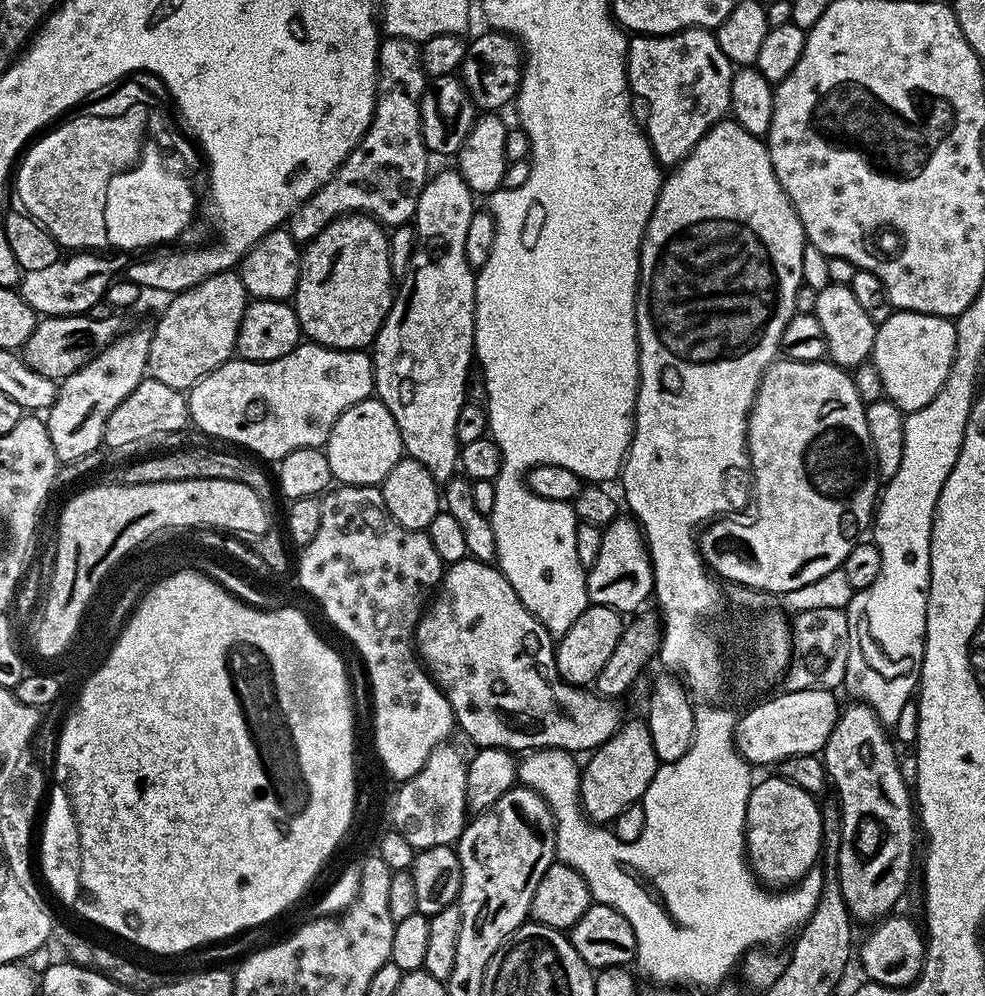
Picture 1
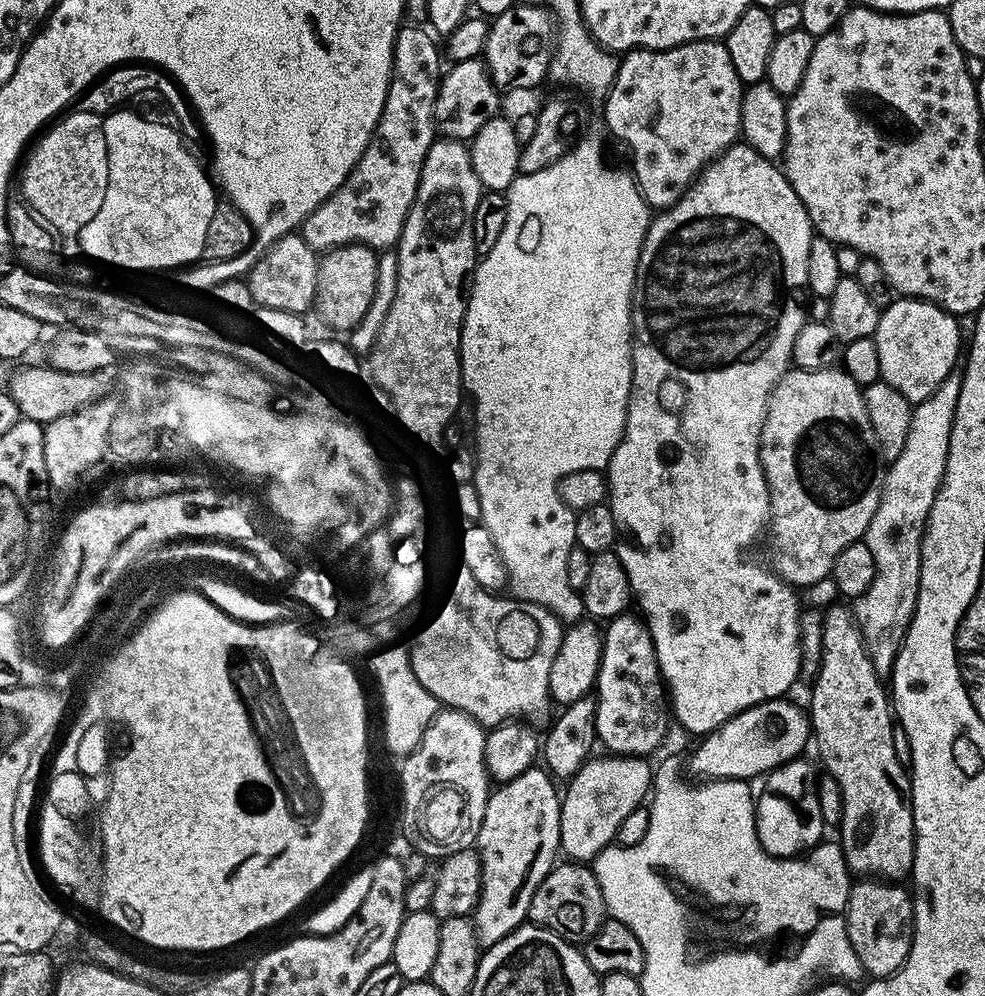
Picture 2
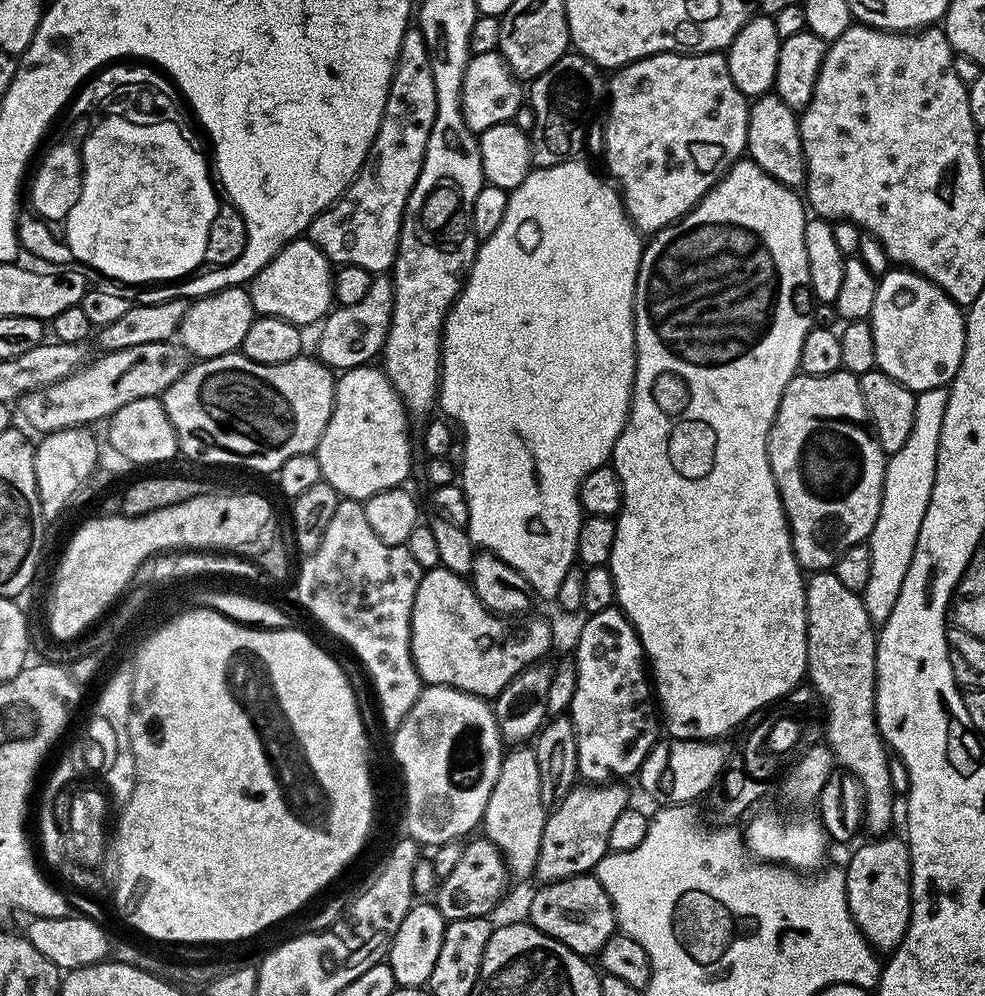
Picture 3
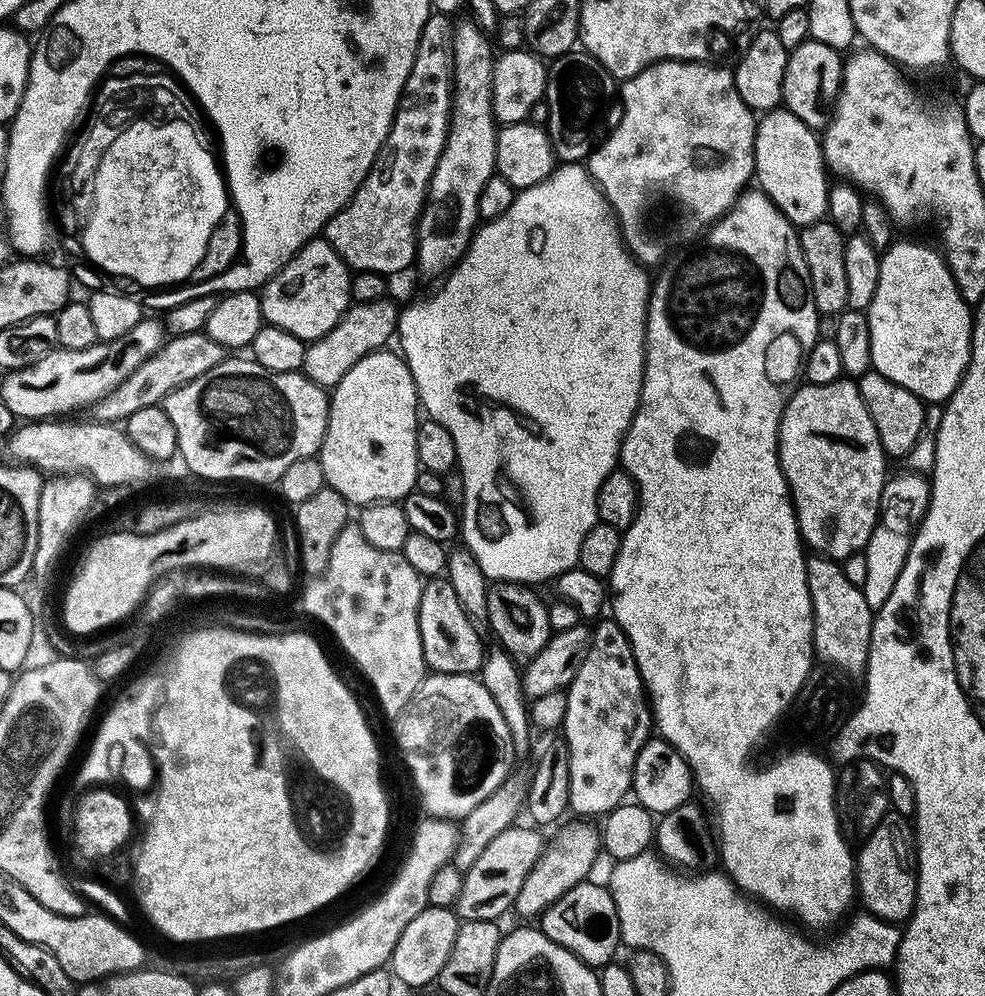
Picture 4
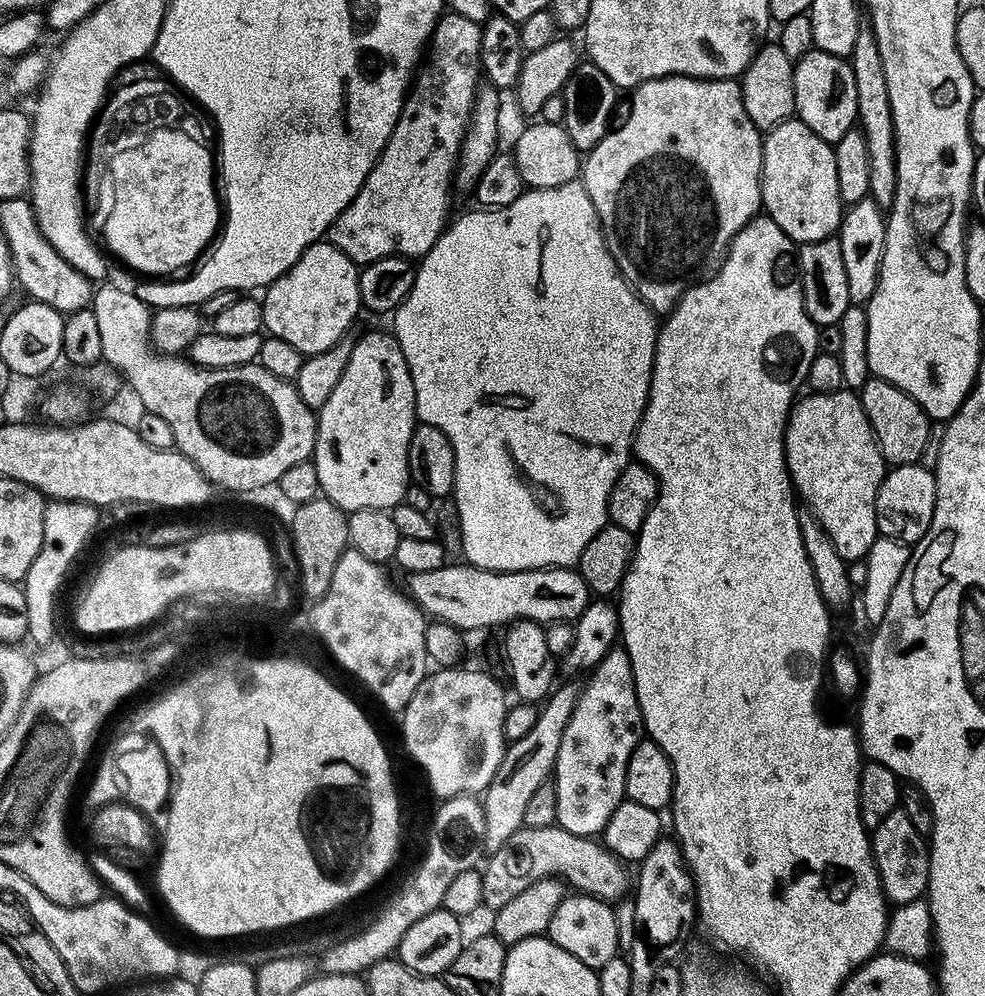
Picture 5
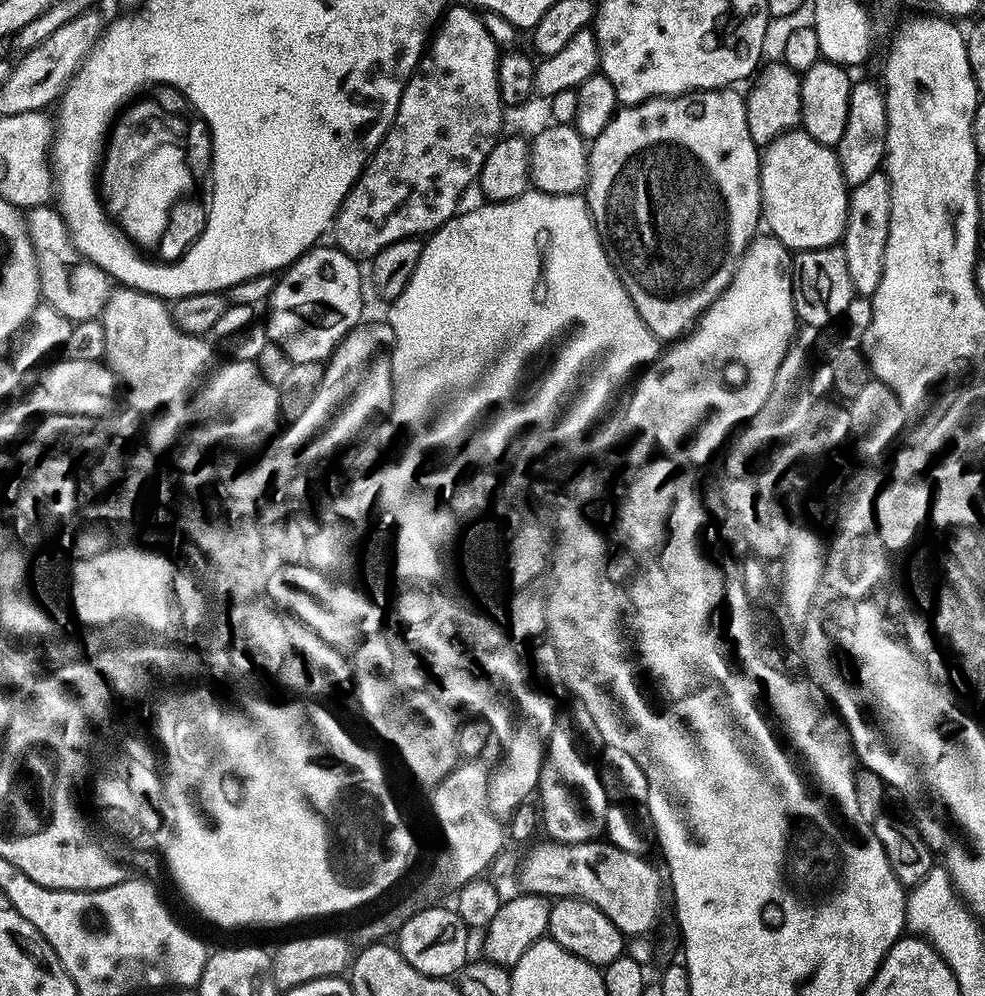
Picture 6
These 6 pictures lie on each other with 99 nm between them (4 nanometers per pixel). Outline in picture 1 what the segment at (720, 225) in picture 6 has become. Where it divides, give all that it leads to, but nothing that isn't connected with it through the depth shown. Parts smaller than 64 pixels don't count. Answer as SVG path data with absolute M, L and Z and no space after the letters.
M683 28L669 36L636 34L629 39L628 87L648 107L642 127L661 165L682 163L697 142L729 115L733 71L732 60L722 54L715 31L706 28Z

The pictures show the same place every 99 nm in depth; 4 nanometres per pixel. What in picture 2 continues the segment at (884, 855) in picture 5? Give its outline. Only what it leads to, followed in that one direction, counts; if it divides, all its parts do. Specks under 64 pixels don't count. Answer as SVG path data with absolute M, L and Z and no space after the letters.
M860 878L848 890L848 906L842 913L844 925L854 954L858 954L865 973L872 978L893 976L910 954L912 898L907 887L900 887L904 886L879 878Z

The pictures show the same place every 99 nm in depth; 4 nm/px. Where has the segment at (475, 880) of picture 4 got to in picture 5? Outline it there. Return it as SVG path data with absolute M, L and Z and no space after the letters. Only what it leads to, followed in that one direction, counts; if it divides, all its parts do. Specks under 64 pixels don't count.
M559 826L520 828L508 844L491 853L487 860L488 865L483 865L480 877L483 907L489 910L506 906L506 902L518 898L526 886L545 878L564 877L571 887L572 884L576 887L573 889L577 893L609 902L623 901L624 891L630 888L628 872L624 869L627 867L603 843L586 836L575 836Z

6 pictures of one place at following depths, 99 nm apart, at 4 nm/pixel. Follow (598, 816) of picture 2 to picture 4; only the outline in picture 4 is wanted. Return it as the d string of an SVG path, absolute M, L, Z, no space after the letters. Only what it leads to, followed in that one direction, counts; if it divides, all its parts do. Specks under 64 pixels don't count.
M584 818L573 819L573 824L568 824L555 829L556 837L549 839L544 846L544 853L538 858L538 862L534 866L534 870L530 870L530 874L526 874L526 882L522 882L522 890L518 890L518 898L514 905L514 912L520 916L533 916L539 918L550 906L554 906L554 902L558 902L558 898L562 898L562 894L566 894L570 890L574 890L574 886L585 883L589 879L588 876L592 872L592 867L596 864L596 859L602 856L602 845L600 843L600 834L597 825L589 822Z

